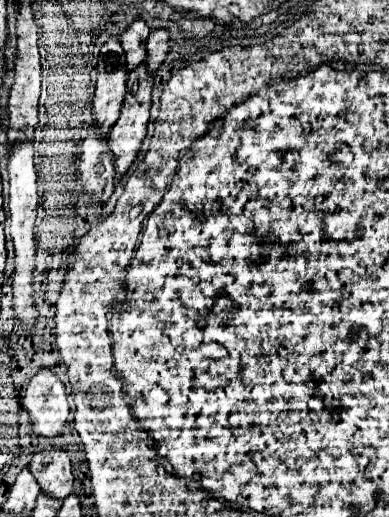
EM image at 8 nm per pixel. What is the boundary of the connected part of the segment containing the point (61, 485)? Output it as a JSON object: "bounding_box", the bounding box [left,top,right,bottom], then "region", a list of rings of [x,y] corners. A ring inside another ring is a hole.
{"bounding_box":[29,448,75,500],"region":[[[51,448],[37,452],[29,464],[29,470],[41,486],[43,494],[57,500],[63,500],[71,494],[75,478],[71,474],[69,454],[65,450]]]}

